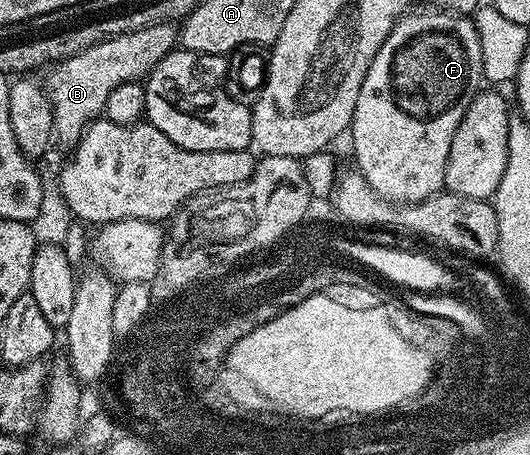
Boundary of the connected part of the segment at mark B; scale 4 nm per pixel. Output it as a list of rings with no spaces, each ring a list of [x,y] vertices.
[[[174,24],[146,25],[132,33],[122,33],[105,39],[69,59],[59,62],[45,77],[45,88],[55,120],[54,136],[66,147],[73,147],[87,130],[87,126],[103,113],[109,99],[109,91],[121,87],[121,83],[142,82],[155,64],[176,48],[177,29]]]

